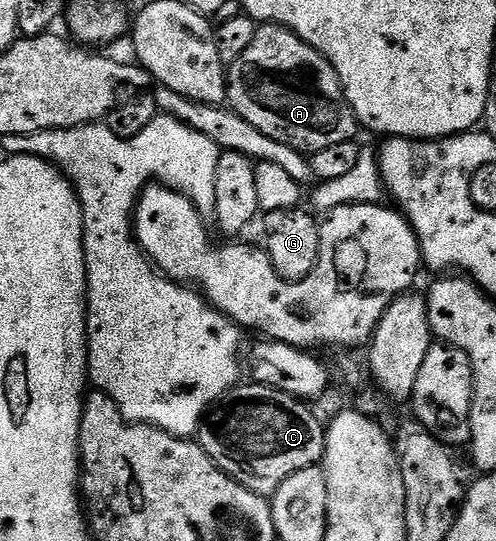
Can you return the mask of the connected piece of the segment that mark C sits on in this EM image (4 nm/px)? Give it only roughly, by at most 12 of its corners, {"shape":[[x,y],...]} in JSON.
{"shape":[[240,383],[200,424],[222,473],[270,498],[322,462],[324,422]]}

